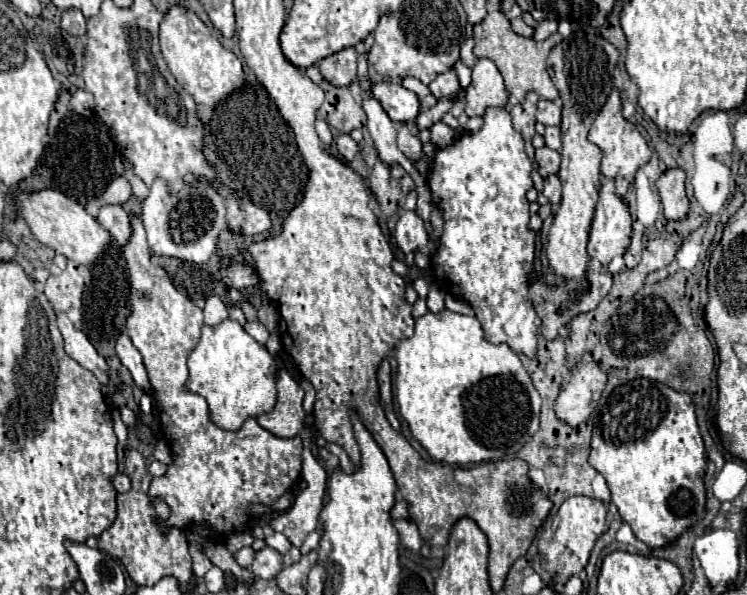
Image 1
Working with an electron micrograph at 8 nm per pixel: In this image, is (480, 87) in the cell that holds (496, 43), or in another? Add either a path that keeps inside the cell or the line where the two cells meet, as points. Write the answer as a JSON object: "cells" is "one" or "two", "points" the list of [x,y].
{"cells":"two","points":[[479,58],[491,59],[496,64],[496,67],[498,67],[500,73],[502,74],[502,77],[504,78],[505,86],[508,90],[510,99]]}

